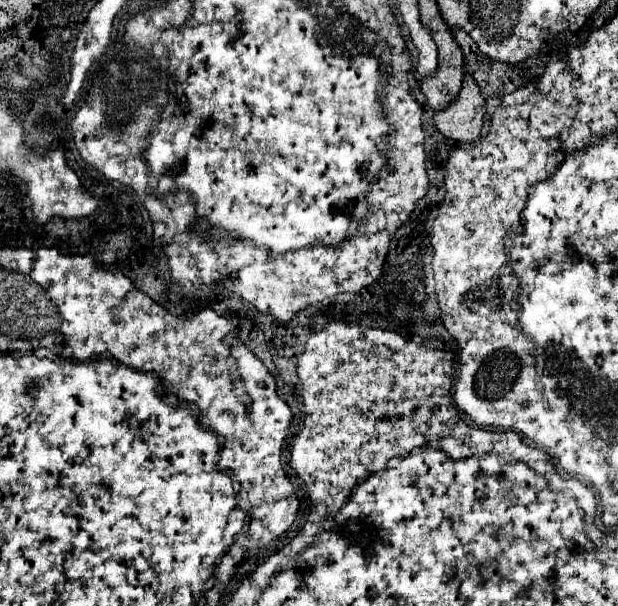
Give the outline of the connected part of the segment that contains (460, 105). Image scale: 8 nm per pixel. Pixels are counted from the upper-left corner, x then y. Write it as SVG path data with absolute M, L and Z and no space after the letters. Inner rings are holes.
M464 74L462 88L446 110L436 112L434 124L440 134L456 142L474 142L482 132L484 98L470 74Z

